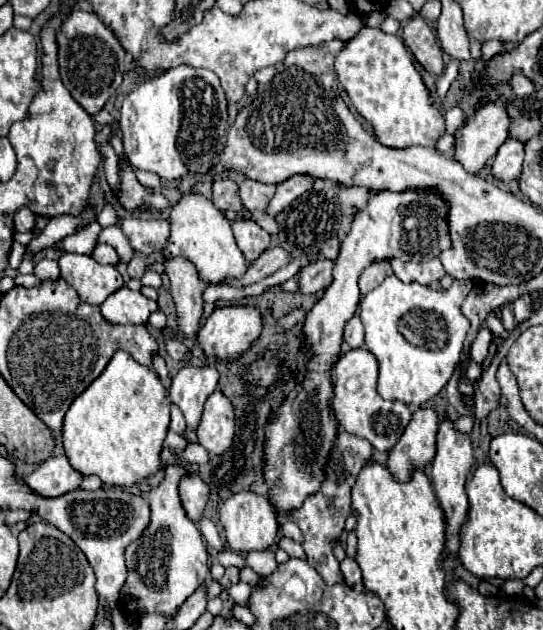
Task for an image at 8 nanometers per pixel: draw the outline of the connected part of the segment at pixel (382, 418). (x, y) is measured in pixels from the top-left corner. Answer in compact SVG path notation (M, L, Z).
M352 348L340 354L338 362L332 368L332 382L334 382L334 400L332 408L340 422L340 426L360 438L366 438L378 452L390 450L404 428L412 418L412 410L404 402L388 402L376 392L376 378L378 378L378 362L376 356L366 348Z

